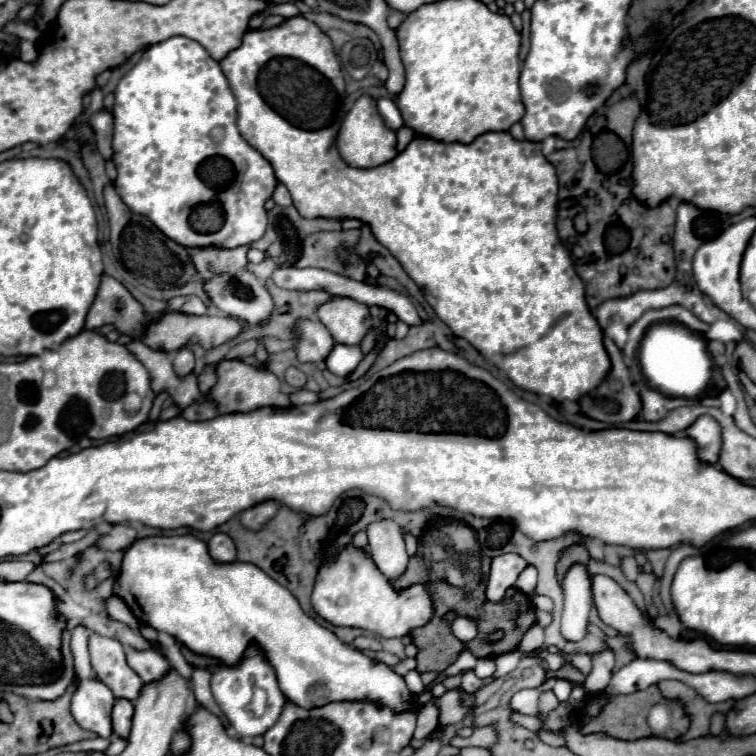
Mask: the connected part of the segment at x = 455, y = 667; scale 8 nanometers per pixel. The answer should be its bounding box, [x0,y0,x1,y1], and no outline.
[442,648,478,678]

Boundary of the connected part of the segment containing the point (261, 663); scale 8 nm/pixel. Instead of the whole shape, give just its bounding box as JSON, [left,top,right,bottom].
[212,644,284,738]

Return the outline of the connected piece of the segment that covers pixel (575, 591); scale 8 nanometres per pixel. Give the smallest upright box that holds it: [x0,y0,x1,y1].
[562,564,592,640]

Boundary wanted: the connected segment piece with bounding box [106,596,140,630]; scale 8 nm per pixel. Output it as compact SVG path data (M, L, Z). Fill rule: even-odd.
M112 596L110 600L106 600L106 608L108 608L108 616L114 620L120 620L124 624L128 624L130 628L138 628L140 622L132 616L132 612L128 610L128 606L124 604L124 600L120 600L118 596Z

